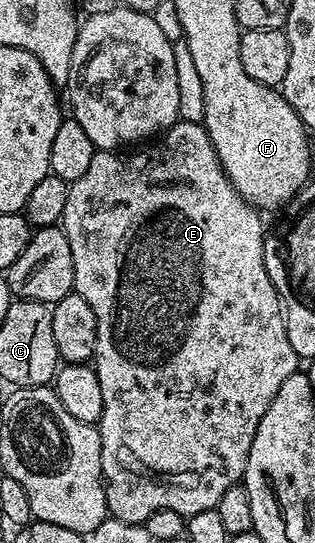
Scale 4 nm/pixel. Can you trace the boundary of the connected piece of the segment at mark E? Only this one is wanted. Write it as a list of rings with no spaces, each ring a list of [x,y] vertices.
[[[178,120],[157,141],[149,144],[154,146],[133,148],[128,152],[97,150],[91,156],[87,172],[83,172],[79,180],[69,183],[67,208],[63,208],[59,223],[67,236],[67,244],[71,244],[73,289],[83,296],[83,300],[87,300],[87,304],[91,304],[91,312],[95,312],[97,317],[95,371],[103,396],[99,429],[105,504],[112,517],[142,524],[160,510],[188,516],[195,512],[217,509],[223,492],[244,479],[247,456],[251,456],[251,444],[255,441],[255,431],[259,428],[259,420],[267,416],[267,408],[271,408],[275,392],[279,392],[287,376],[298,373],[299,370],[297,353],[295,348],[291,348],[291,340],[287,340],[281,298],[265,267],[267,229],[261,223],[262,215],[258,207],[252,206],[231,184],[202,123]]]

